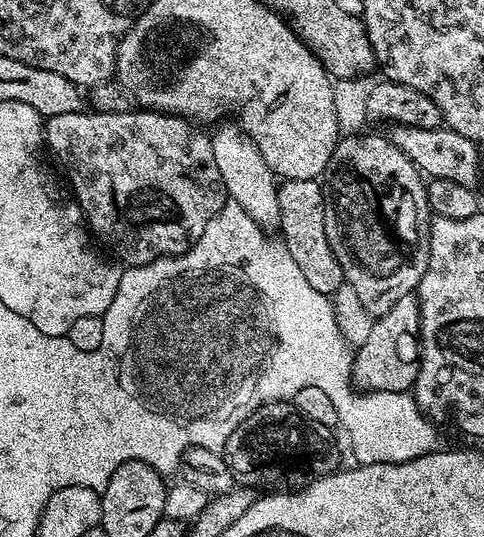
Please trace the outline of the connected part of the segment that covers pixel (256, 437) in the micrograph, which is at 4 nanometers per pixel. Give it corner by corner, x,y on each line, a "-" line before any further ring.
291,400
271,401
258,407
243,421
226,439
222,456
226,467
230,467
233,478
241,486
259,486
259,469
272,465
281,457
284,461
292,461
296,469
300,469
312,457
313,478
325,477
341,468
340,449
332,438
333,430
322,423
310,423
300,413
299,408

